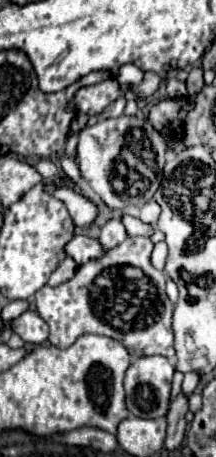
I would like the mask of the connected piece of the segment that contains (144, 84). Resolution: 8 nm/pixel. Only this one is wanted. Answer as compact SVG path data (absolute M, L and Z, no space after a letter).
M147 71L139 87L123 87L123 89L125 89L125 91L131 89L131 91L135 91L139 97L147 97L147 95L153 95L153 93L157 91L159 83L161 83L161 77L159 77L157 73L153 73L153 71Z

